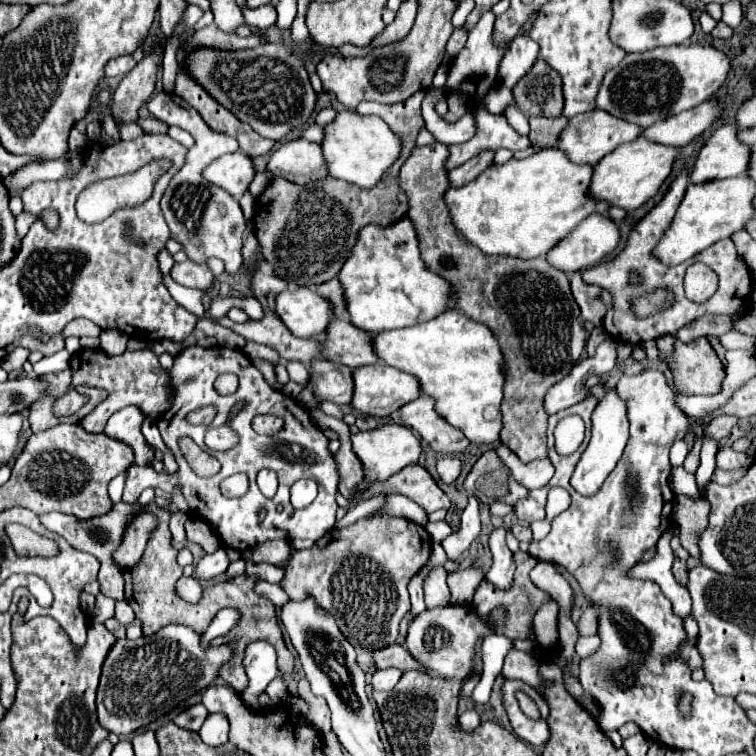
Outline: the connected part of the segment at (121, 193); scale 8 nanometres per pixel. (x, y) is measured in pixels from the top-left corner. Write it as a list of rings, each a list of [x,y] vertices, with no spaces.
[[[153,160],[153,162],[145,164],[143,168],[131,172],[131,174],[93,182],[91,186],[87,186],[87,188],[79,194],[79,198],[77,198],[77,202],[75,202],[77,216],[79,216],[83,222],[87,222],[87,224],[97,224],[97,222],[103,222],[105,218],[109,218],[113,212],[117,212],[117,210],[121,210],[121,208],[139,206],[139,202],[145,202],[147,198],[151,198],[155,182],[157,182],[157,180],[161,178],[161,174],[165,174],[171,166],[173,166],[173,164],[171,164],[169,160]]]

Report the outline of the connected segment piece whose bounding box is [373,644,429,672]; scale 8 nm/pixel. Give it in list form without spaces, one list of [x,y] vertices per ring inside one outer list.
[[[393,644],[393,646],[387,646],[385,650],[375,650],[373,652],[373,658],[375,658],[375,664],[377,668],[399,668],[401,672],[407,672],[407,670],[419,670],[419,672],[429,672],[429,668],[425,668],[423,664],[419,664],[405,646],[401,644]]]

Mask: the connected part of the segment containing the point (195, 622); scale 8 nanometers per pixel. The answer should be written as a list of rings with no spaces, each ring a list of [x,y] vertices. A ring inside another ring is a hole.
[[[147,502],[147,506],[149,506],[147,512],[157,514],[159,526],[153,532],[153,538],[149,538],[149,546],[145,548],[145,554],[143,554],[141,562],[135,568],[125,570],[125,600],[133,608],[135,618],[141,622],[143,636],[151,636],[151,634],[155,634],[159,628],[163,628],[167,624],[185,624],[185,626],[193,628],[195,632],[202,635],[219,610],[235,608],[235,610],[241,612],[241,618],[239,618],[237,626],[233,630],[229,630],[225,636],[219,636],[219,638],[215,638],[210,642],[211,646],[219,646],[219,644],[231,642],[235,638],[235,656],[221,668],[219,678],[223,682],[231,684],[239,692],[245,690],[247,674],[245,674],[245,668],[243,668],[243,654],[245,654],[245,648],[249,646],[249,642],[255,642],[255,640],[269,640],[269,644],[273,644],[273,648],[277,650],[279,672],[282,674],[291,672],[294,668],[295,659],[293,654],[287,650],[285,642],[283,642],[283,634],[281,634],[281,628],[277,624],[275,606],[273,606],[271,600],[259,596],[253,590],[255,584],[259,582],[259,578],[257,576],[235,576],[235,578],[229,578],[225,582],[207,586],[203,598],[197,604],[185,602],[183,598],[179,598],[175,594],[175,584],[182,577],[183,568],[177,564],[175,548],[171,546],[171,534],[169,534],[169,526],[167,526],[169,524],[169,514],[165,510],[161,510],[155,502],[153,504]]]

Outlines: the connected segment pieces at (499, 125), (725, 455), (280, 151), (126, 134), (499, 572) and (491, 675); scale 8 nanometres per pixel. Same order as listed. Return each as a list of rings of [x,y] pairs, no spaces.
[[[477,110],[477,134],[465,142],[449,146],[451,158],[447,162],[447,170],[461,166],[463,162],[475,158],[483,150],[497,152],[499,148],[507,148],[511,152],[525,150],[531,146],[531,140],[527,136],[517,134],[503,115],[489,114],[487,110]]]
[[[721,448],[717,452],[717,468],[737,470],[737,468],[749,468],[751,464],[753,464],[753,458],[745,452],[735,452],[733,448]]]
[[[303,138],[285,142],[281,148],[277,148],[267,170],[271,170],[277,178],[285,178],[295,184],[309,184],[329,176],[321,146]]]
[[[125,122],[121,124],[121,138],[123,140],[133,140],[137,136],[141,136],[143,130],[137,126],[137,122]]]
[[[503,528],[493,530],[489,538],[489,550],[493,554],[493,566],[489,568],[485,578],[497,588],[509,588],[513,580],[513,572],[515,572],[515,562],[513,562],[513,552],[505,544]]]
[[[487,636],[481,642],[481,660],[483,660],[483,674],[479,684],[475,686],[471,698],[475,700],[475,704],[483,704],[489,700],[491,696],[491,688],[493,682],[497,678],[497,674],[501,674],[501,666],[503,666],[503,658],[505,654],[511,650],[513,646],[509,644],[509,638],[505,636]]]

